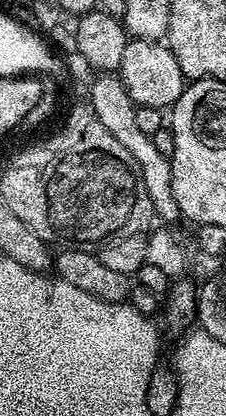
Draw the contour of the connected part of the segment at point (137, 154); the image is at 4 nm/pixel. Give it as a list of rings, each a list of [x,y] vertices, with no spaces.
[[[102,72],[95,78],[98,79],[88,88],[88,106],[90,110],[94,109],[93,117],[100,124],[104,124],[104,128],[108,128],[108,132],[112,132],[112,136],[116,136],[116,140],[122,145],[124,152],[128,152],[132,156],[137,172],[142,177],[144,188],[148,192],[148,200],[152,200],[155,215],[168,222],[166,224],[174,224],[170,222],[179,221],[180,215],[176,196],[172,192],[170,159],[165,158],[156,150],[151,135],[139,129],[139,125],[136,124],[136,107],[134,101],[128,96],[121,77],[114,72]]]

